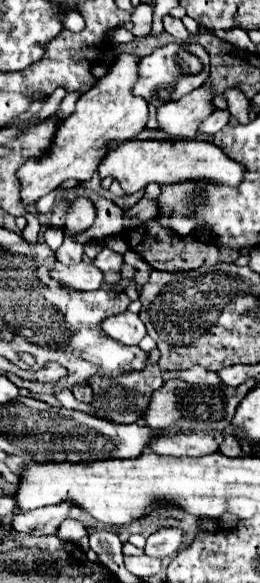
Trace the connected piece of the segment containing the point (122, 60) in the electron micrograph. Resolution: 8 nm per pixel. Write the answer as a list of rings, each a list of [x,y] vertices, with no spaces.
[[[132,53],[118,55],[106,75],[98,77],[96,85],[78,99],[76,111],[62,123],[60,131],[56,131],[56,143],[52,143],[52,151],[48,151],[44,159],[28,161],[20,167],[16,175],[20,175],[20,197],[24,203],[34,205],[42,195],[50,193],[68,179],[88,181],[110,147],[120,145],[146,129],[150,115],[148,101],[132,93],[132,87],[138,81],[138,63],[140,59]]]

